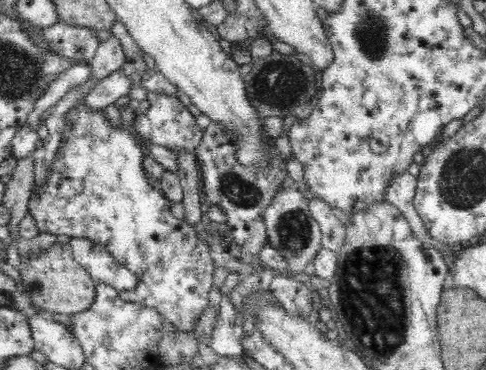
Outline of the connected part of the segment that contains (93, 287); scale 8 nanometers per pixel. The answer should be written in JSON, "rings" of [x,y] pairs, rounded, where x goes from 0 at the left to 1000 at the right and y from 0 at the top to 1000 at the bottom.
{"rings":[[[115,654],[88,686],[43,705],[39,716],[43,762],[66,816],[101,851],[138,849],[142,857],[175,843],[191,827],[200,800],[200,765],[150,692],[144,657]]]}

